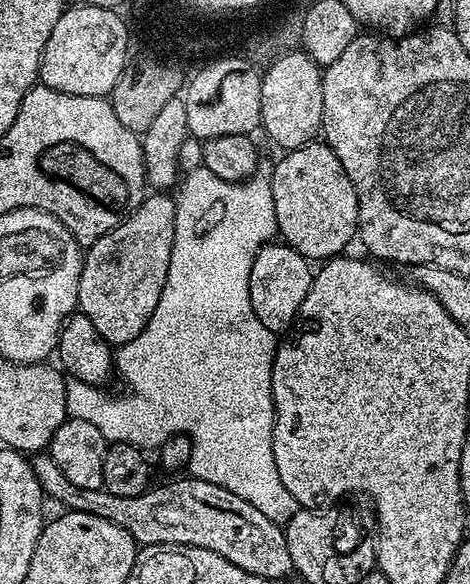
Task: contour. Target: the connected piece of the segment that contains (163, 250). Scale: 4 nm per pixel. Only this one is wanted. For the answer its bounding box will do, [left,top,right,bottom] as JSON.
[77,193,177,345]

